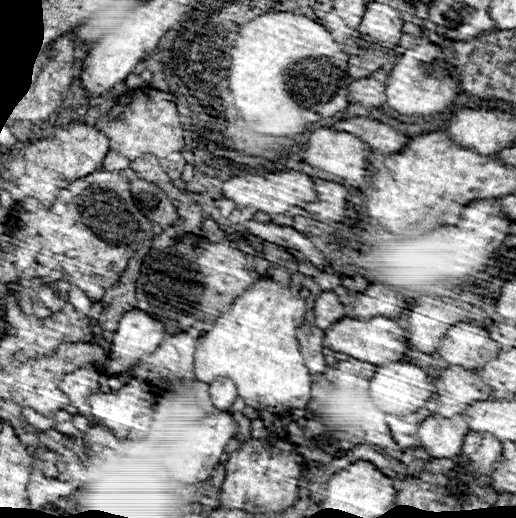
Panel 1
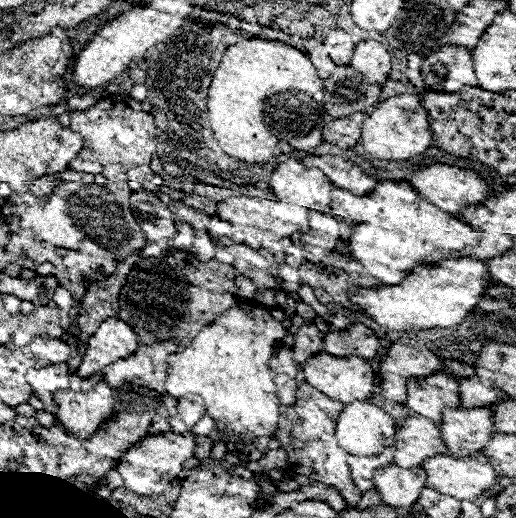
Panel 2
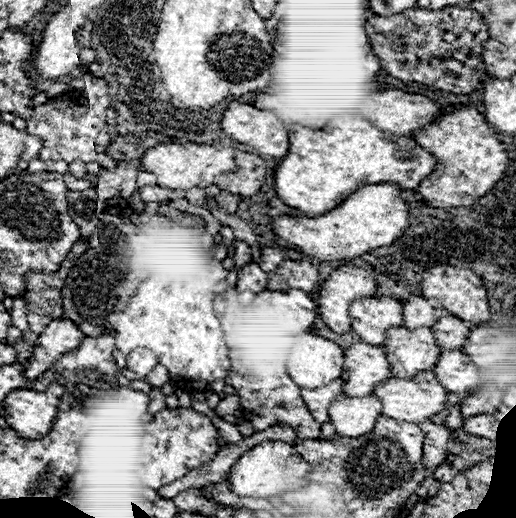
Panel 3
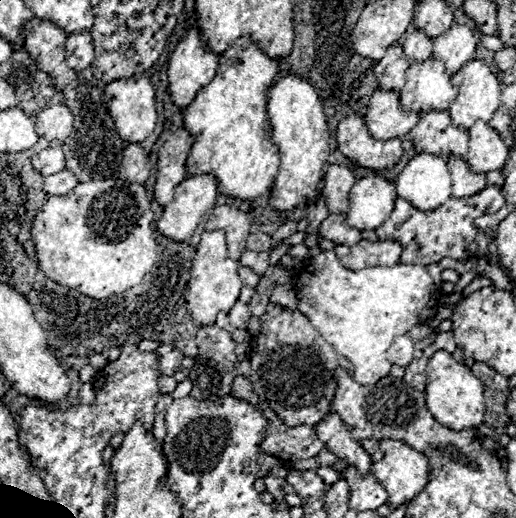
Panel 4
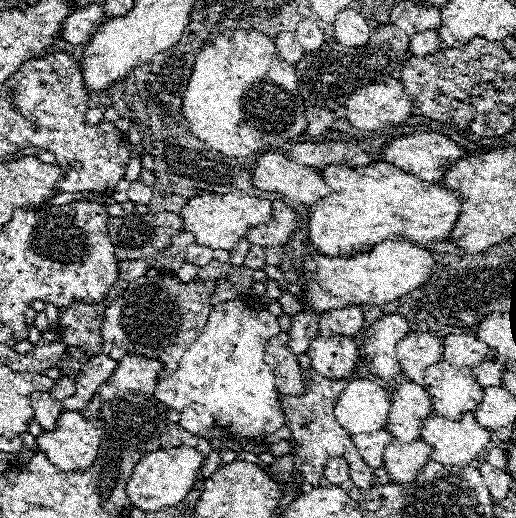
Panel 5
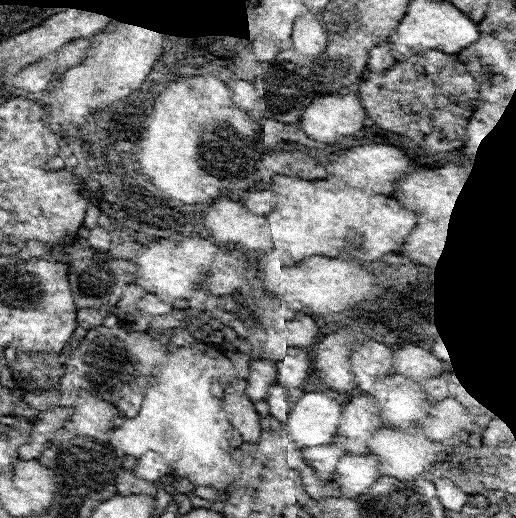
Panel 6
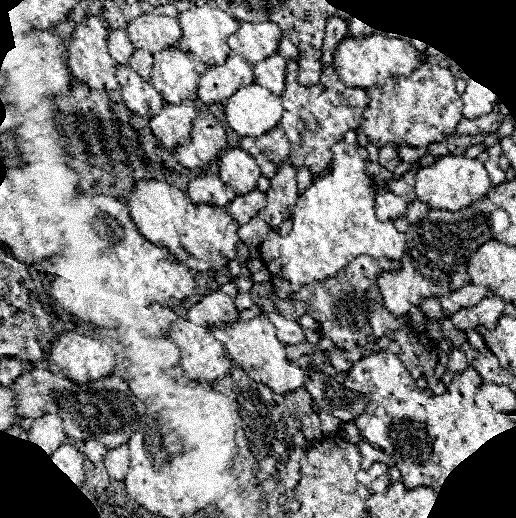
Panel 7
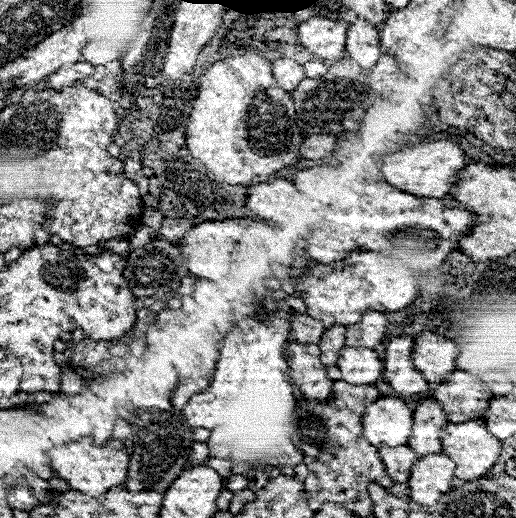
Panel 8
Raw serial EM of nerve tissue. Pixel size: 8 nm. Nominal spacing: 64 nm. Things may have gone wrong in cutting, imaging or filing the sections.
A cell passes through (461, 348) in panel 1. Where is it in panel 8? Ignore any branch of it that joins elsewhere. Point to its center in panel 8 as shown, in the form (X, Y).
(437, 356)

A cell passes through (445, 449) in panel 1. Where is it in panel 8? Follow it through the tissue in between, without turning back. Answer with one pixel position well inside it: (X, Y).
(434, 476)

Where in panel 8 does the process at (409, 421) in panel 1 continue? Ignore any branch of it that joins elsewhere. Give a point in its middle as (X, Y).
(399, 461)

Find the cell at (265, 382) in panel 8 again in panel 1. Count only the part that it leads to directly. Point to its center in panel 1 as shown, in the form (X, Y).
(256, 346)

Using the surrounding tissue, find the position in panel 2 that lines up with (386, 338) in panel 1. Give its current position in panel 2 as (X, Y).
(361, 380)

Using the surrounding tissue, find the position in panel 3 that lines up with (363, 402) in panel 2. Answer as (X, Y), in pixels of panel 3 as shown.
(313, 336)

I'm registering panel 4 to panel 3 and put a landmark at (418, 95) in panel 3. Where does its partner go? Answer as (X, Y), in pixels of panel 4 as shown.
(178, 36)

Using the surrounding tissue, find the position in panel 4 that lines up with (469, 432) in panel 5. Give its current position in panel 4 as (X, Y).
(470, 87)

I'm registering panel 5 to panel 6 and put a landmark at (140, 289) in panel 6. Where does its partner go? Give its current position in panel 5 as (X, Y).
(180, 241)

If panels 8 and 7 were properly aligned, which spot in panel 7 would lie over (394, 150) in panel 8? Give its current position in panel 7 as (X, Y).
(109, 330)

